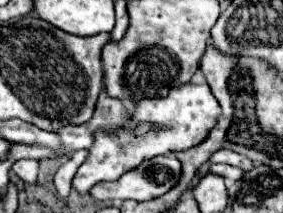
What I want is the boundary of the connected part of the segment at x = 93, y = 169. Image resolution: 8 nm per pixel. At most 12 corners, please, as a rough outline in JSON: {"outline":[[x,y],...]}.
{"outline":[[207,83],[137,101],[147,135],[97,131],[73,191],[201,143],[221,113]]}

